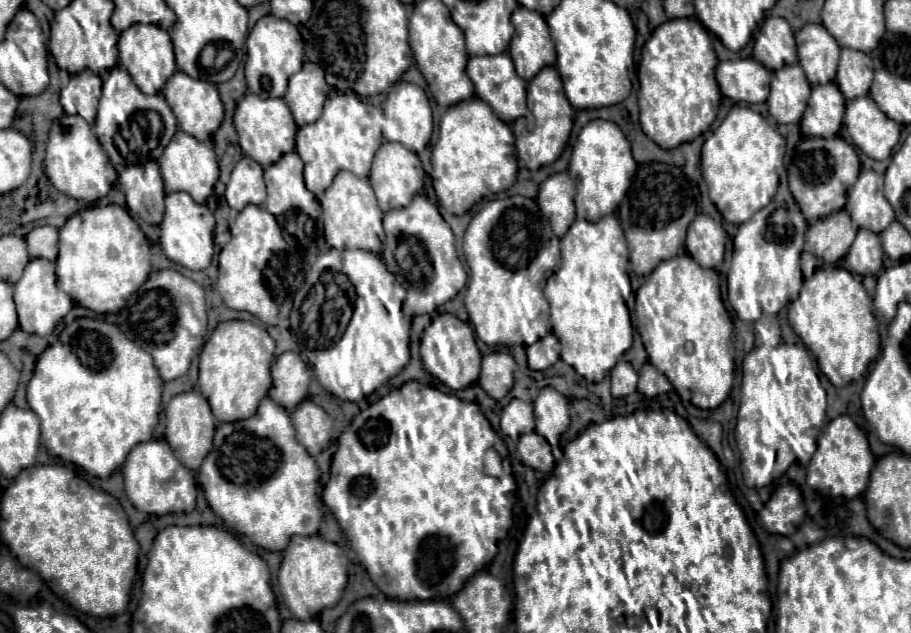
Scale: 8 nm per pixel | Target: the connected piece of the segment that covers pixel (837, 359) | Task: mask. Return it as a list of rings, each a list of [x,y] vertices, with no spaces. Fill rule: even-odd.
[[[844,268],[816,270],[812,278],[804,280],[798,300],[788,308],[788,320],[804,346],[816,356],[818,368],[834,386],[846,386],[852,380],[858,380],[880,352],[872,298],[866,294],[862,282]]]

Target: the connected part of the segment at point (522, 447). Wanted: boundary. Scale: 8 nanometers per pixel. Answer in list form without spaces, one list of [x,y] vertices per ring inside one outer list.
[[[536,432],[524,434],[518,440],[518,454],[526,466],[540,470],[544,474],[552,472],[556,464],[550,444],[546,442],[546,438],[542,438]]]

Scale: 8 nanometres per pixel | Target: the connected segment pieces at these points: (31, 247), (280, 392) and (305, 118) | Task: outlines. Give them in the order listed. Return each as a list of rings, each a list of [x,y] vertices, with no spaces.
[[[38,226],[26,234],[26,244],[32,258],[54,262],[58,256],[58,230],[54,226]]]
[[[284,352],[272,366],[272,386],[268,396],[286,410],[294,410],[294,406],[306,398],[308,384],[310,372],[306,362],[296,352]]]
[[[304,62],[302,70],[290,78],[284,94],[284,100],[290,106],[298,126],[316,122],[320,118],[326,94],[328,84],[324,80],[324,70],[314,62]]]

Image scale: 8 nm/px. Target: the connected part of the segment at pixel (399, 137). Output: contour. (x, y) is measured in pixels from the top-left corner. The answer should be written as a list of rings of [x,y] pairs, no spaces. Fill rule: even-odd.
[[[396,82],[390,88],[390,92],[382,104],[382,110],[384,110],[382,134],[386,140],[400,142],[402,146],[406,146],[408,150],[414,150],[414,152],[422,152],[426,148],[426,144],[432,136],[432,110],[430,110],[428,98],[420,86],[410,84],[410,82]]]

